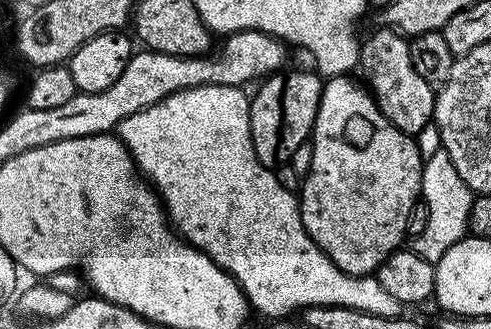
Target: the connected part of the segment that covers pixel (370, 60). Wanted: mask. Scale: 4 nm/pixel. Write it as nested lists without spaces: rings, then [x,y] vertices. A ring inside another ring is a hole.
[[[387,26],[380,27],[372,36],[367,39],[364,38],[363,42],[359,45],[359,71],[365,79],[365,85],[374,97],[374,101],[380,108],[382,115],[389,120],[390,123],[396,128],[400,128],[405,134],[416,136],[417,133],[422,131],[425,126],[428,126],[433,119],[434,114],[434,95],[435,89],[433,85],[423,79],[416,68],[412,67],[411,52],[409,41],[398,31],[391,29]]]

